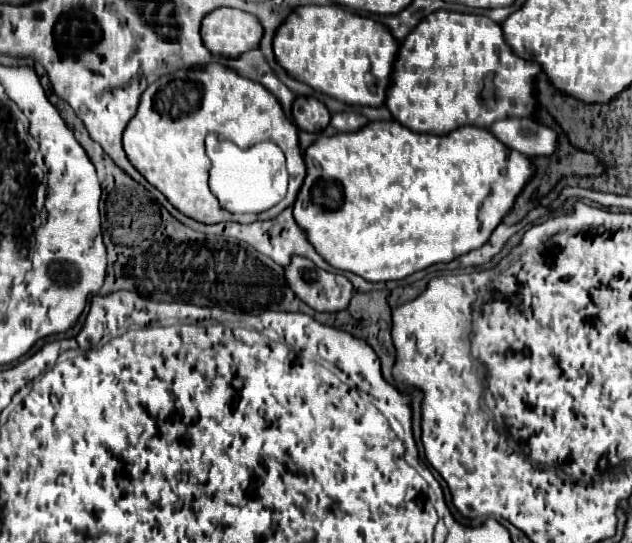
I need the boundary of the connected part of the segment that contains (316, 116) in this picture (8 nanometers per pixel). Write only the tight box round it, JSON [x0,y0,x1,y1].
[293,97,329,133]

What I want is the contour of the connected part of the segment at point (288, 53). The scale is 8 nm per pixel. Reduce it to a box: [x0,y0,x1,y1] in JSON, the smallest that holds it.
[273,5,397,107]

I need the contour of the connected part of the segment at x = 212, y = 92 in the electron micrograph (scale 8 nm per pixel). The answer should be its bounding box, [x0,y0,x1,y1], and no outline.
[123,63,305,223]

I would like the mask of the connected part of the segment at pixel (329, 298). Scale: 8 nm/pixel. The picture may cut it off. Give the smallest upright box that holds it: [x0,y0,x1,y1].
[285,257,353,313]

